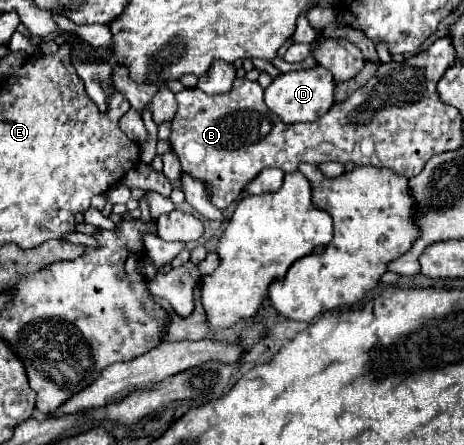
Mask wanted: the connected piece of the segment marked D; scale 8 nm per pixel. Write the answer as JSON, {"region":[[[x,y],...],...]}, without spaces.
{"region":[[[322,66],[306,68],[306,70],[296,70],[296,72],[286,72],[274,78],[274,82],[266,88],[264,100],[272,112],[276,112],[286,124],[296,124],[296,122],[312,122],[320,116],[324,116],[332,104],[334,104],[334,76],[330,70]]]}

